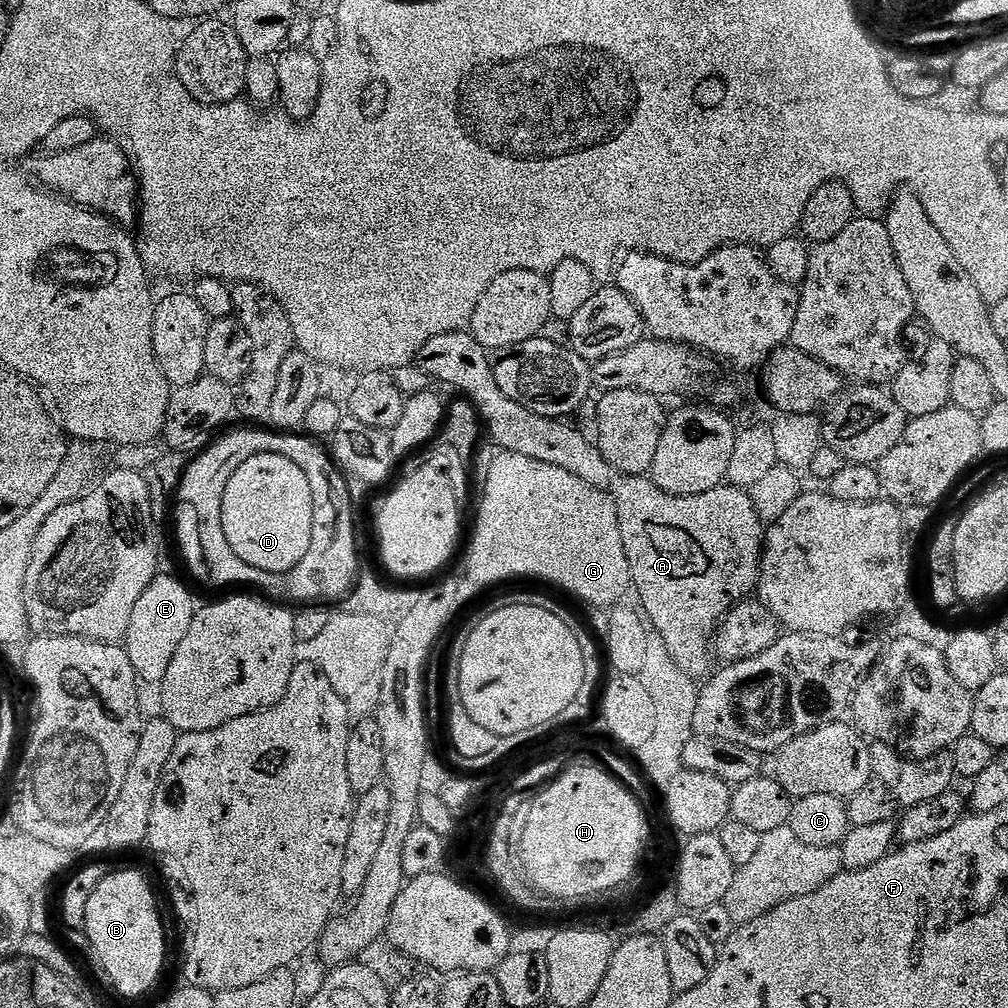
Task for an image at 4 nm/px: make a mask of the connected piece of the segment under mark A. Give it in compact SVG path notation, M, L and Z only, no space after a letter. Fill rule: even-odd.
M461 330L430 338L430 342L422 346L414 364L432 377L437 385L445 384L446 387L453 388L458 392L456 394L476 408L487 435L488 432L492 435L492 440L500 452L522 454L538 462L546 462L549 466L570 470L570 474L582 478L587 484L600 488L612 497L618 510L622 546L626 550L626 558L632 571L632 588L640 595L639 607L647 623L661 636L663 642L666 642L674 662L686 675L693 678L704 675L707 677L713 671L714 641L720 625L724 623L724 617L737 604L749 599L760 583L760 562L764 559L766 524L760 519L751 495L742 488L721 486L706 490L706 494L675 496L666 494L666 490L658 487L647 475L631 476L618 470L601 454L599 447L593 441L591 444L572 422L534 414L534 410L526 410L526 406L506 398L506 394L502 394L496 384L489 349L481 346L471 331Z

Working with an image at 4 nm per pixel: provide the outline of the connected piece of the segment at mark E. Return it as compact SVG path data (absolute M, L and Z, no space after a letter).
M164 574L157 575L142 598L138 598L138 606L134 606L134 614L130 614L130 626L122 647L130 658L130 666L134 666L137 677L145 685L158 686L164 681L166 670L170 670L170 662L174 662L174 654L178 654L178 646L182 646L182 638L190 631L197 611L198 603L191 590L182 581Z

